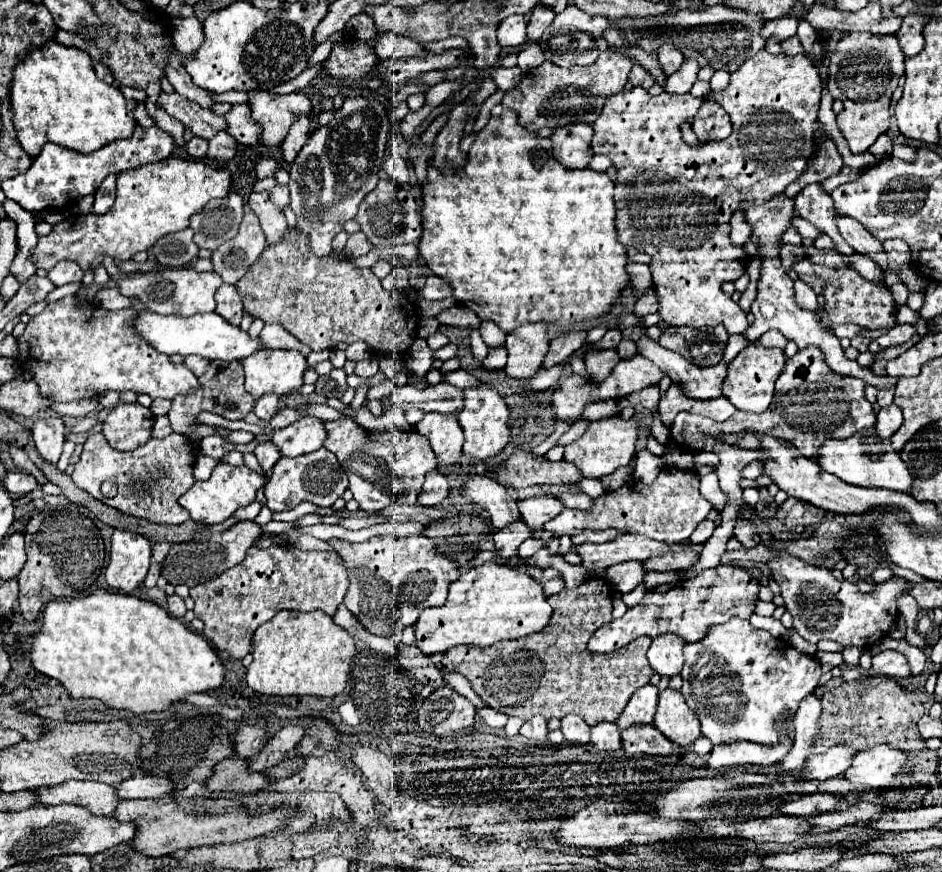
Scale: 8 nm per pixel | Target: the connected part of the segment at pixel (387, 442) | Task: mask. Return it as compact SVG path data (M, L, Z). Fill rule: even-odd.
M350 417L324 421L324 429L328 433L324 447L340 461L350 479L350 491L364 511L386 509L392 503L416 503L426 473L436 469L436 457L420 433L376 431L378 435L374 435L358 427Z

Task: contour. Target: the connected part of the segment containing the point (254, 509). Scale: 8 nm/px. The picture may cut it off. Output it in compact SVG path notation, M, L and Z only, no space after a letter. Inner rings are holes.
M254 501L254 503L250 503L250 505L246 505L246 507L240 507L234 515L238 517L238 519L244 519L244 521L252 521L258 513L260 513L260 509L262 509L262 505L258 503L258 501Z

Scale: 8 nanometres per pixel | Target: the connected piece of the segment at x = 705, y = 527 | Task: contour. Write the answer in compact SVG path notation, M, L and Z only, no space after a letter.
M710 519L702 521L702 525L698 525L698 529L692 533L690 543L706 543L706 541L710 539L710 535L712 535L712 531L714 531L714 529L716 529L714 521L710 521Z

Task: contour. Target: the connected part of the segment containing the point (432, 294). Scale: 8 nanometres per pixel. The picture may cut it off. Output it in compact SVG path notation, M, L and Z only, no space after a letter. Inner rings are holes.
M430 275L430 277L426 279L426 285L418 291L418 295L420 295L420 299L436 301L436 299L450 297L450 295L452 295L452 289L450 289L450 285L448 285L444 279L440 279L440 277L436 277L436 275Z

